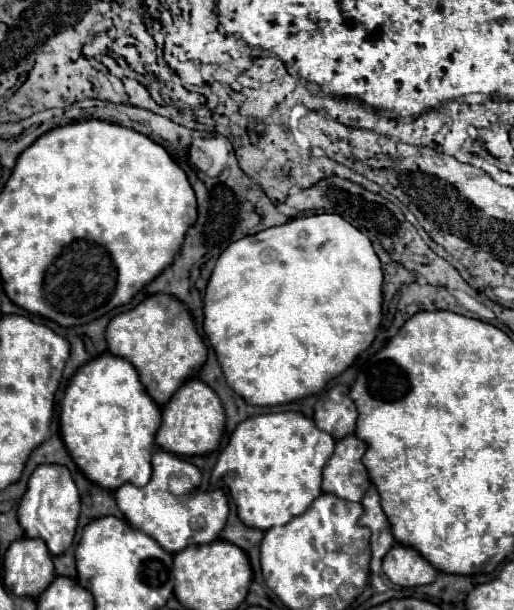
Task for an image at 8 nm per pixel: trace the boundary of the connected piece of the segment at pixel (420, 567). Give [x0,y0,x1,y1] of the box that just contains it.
[383,544,437,588]

